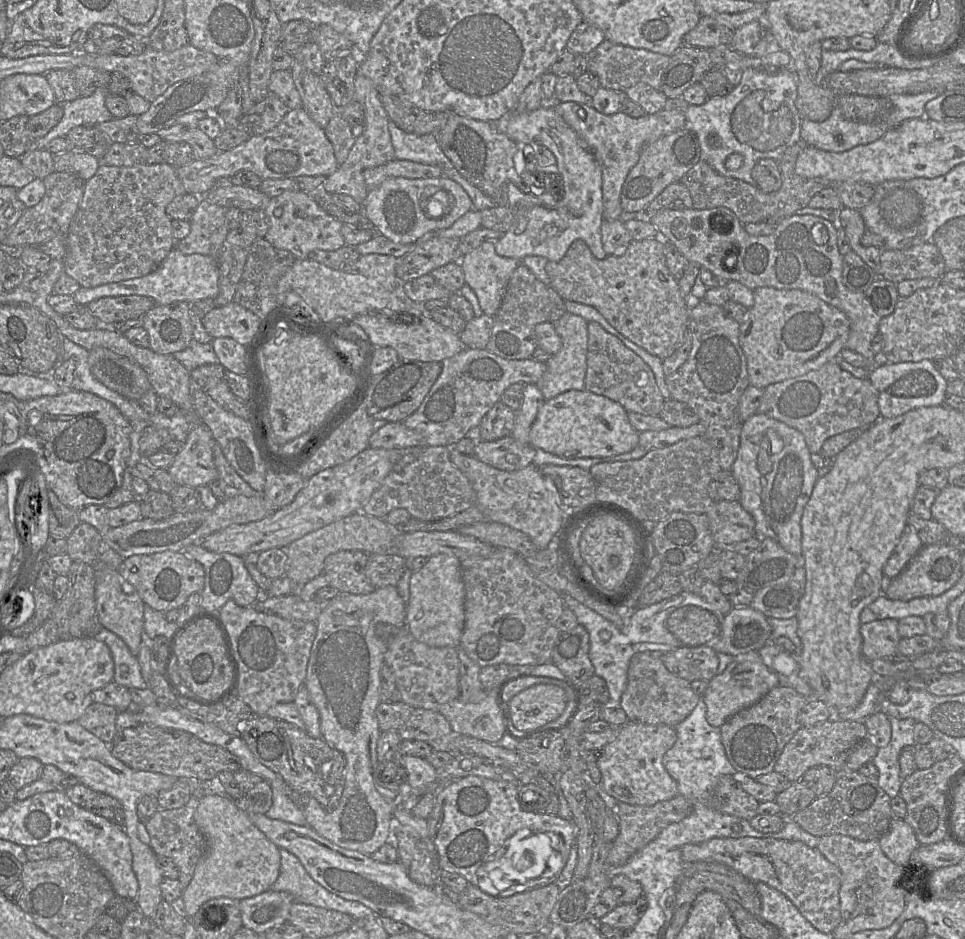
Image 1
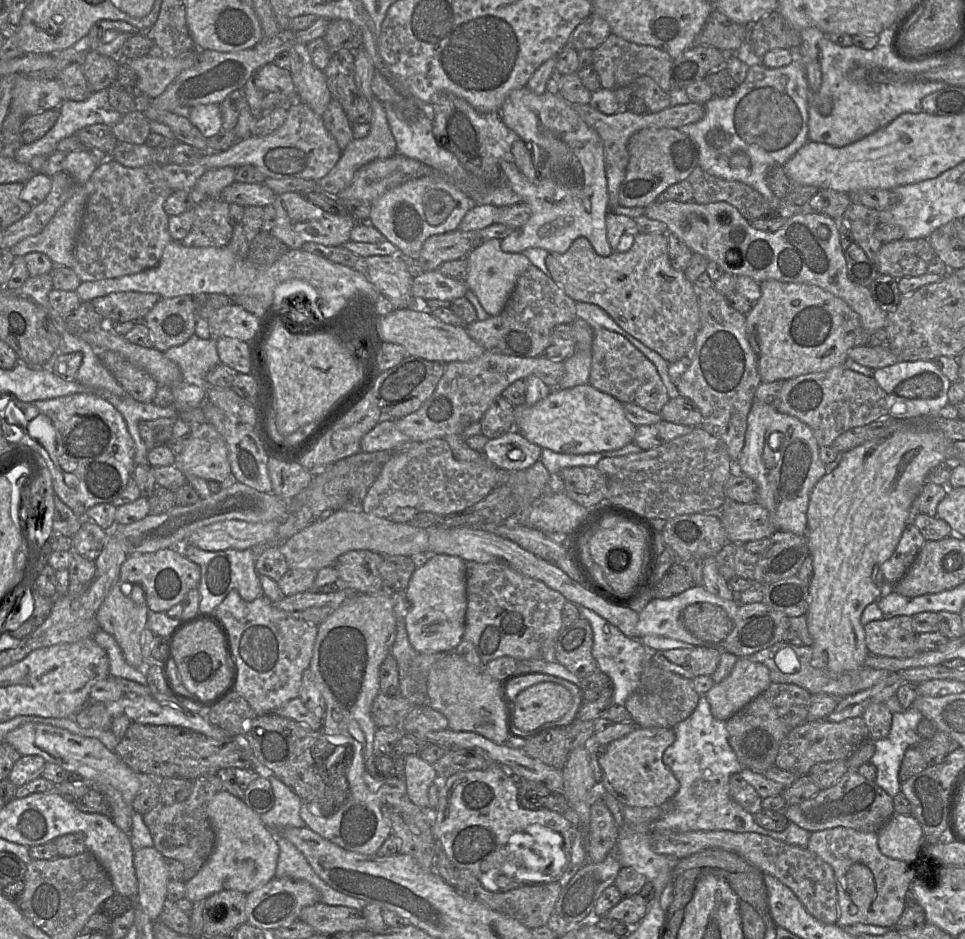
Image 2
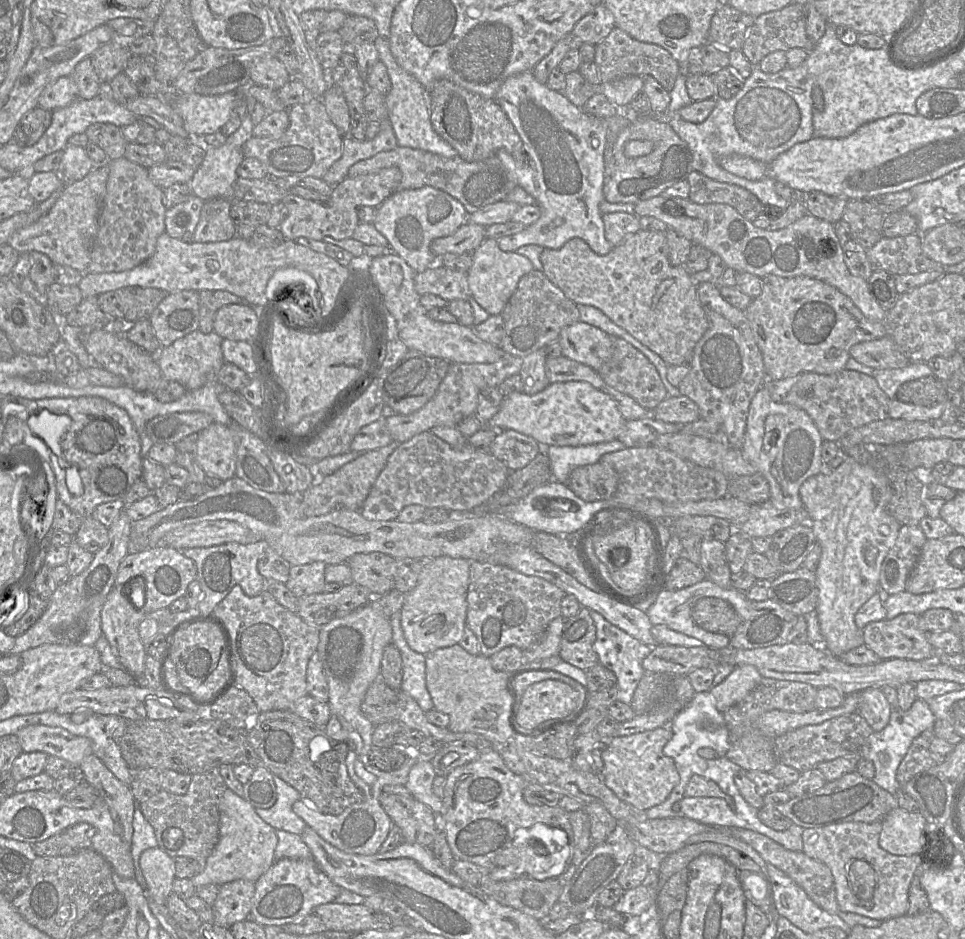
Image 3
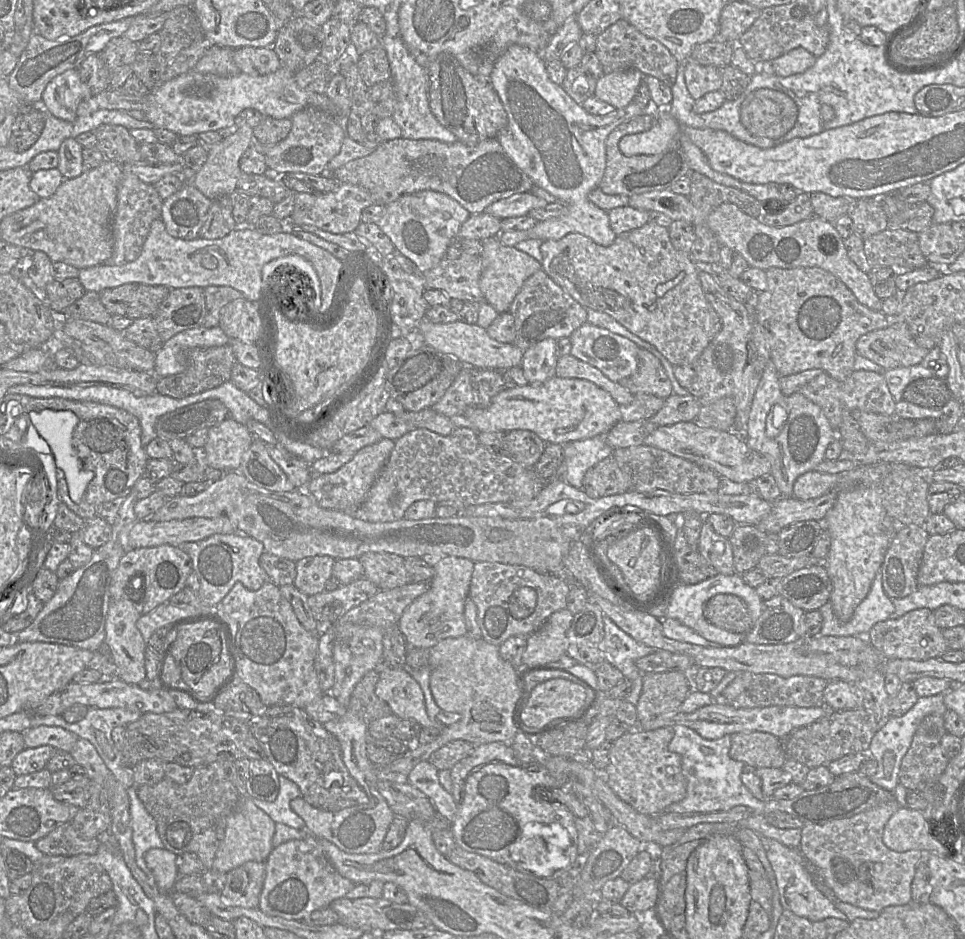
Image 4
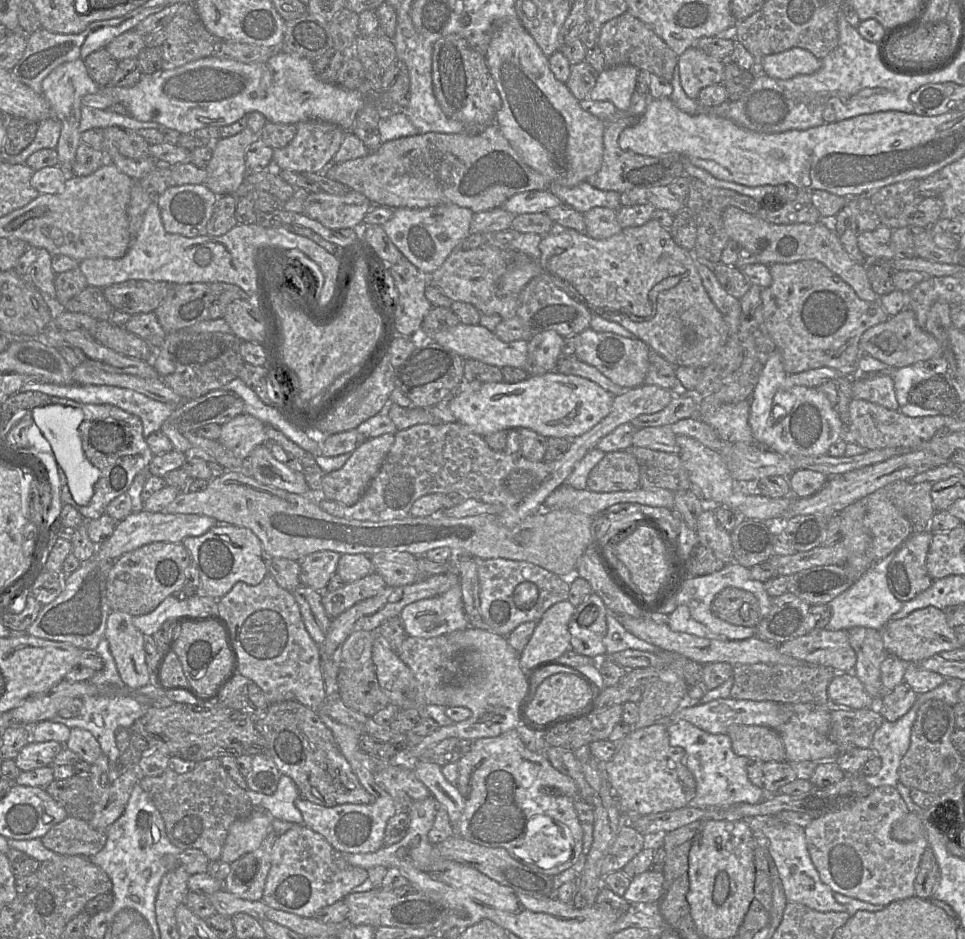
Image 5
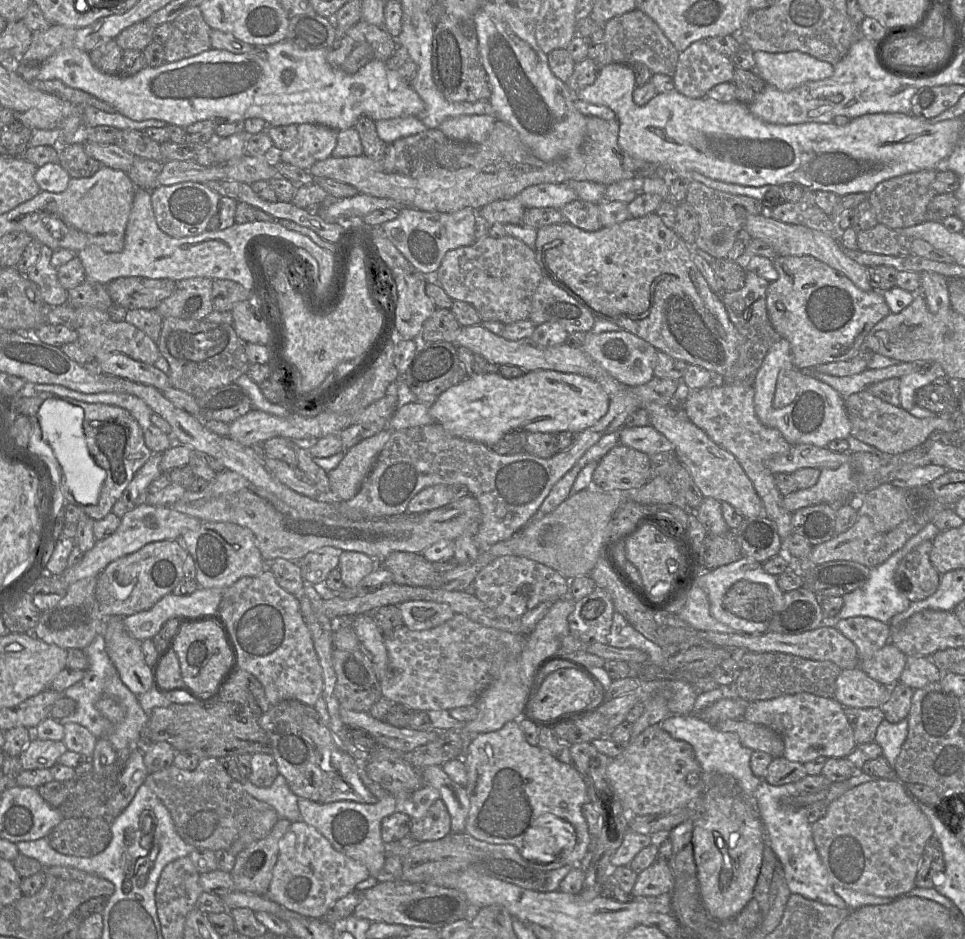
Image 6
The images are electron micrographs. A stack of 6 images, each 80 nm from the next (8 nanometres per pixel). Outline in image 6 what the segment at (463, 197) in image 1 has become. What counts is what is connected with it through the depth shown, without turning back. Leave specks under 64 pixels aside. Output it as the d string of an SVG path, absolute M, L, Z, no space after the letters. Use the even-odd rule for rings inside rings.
M404 207L396 219L383 223L381 229L417 271L430 277L434 276L449 250L474 244L477 213L478 211L471 207L449 213Z

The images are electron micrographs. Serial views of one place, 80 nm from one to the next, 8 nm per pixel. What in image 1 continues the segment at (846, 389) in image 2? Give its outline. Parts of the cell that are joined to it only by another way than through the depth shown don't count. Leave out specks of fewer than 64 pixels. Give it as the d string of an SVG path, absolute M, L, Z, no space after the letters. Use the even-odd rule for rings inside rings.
M832 360L817 370L767 386L757 413L800 431L810 453L815 454L821 452L828 438L855 428L869 427L881 419L879 394L868 378L856 378Z

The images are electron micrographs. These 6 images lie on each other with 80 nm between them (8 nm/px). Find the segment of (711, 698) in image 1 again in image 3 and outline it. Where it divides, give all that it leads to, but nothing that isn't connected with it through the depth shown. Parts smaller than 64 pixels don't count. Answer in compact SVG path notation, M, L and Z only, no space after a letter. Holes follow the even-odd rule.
M752 665L735 666L733 672L719 685L712 686L712 694L718 711L724 713L729 707L744 699L762 680Z

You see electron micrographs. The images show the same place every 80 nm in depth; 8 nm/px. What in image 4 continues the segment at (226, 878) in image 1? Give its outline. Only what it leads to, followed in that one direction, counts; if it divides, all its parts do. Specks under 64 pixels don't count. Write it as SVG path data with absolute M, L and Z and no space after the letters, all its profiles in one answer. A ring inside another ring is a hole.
M240 796L240 800L227 819L224 838L216 851L212 864L214 870L228 874L246 862L266 862L273 847L275 822L260 808L256 807L249 796Z

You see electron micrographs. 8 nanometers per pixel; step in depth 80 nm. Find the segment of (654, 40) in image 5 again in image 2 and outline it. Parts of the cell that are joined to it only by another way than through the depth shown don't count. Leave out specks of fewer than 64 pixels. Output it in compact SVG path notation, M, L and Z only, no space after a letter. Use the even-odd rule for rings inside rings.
M610 34L597 48L593 50L592 66L597 71L602 88L614 90L632 85L640 76L651 77L659 87L669 93L671 88L671 67L673 59L659 48L649 45L639 45Z

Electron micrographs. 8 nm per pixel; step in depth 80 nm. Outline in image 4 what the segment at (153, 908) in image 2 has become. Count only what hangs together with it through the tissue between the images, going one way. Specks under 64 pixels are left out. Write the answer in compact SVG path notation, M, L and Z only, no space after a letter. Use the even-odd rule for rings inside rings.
M160 848L150 849L145 854L145 862L150 869L158 889L170 893L180 877L176 866L177 855Z

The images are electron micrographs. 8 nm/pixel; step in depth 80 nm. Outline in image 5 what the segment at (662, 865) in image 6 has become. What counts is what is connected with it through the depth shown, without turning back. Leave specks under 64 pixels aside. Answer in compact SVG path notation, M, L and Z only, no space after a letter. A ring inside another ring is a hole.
M648 870L632 879L623 897L632 906L652 905L664 890L663 884L663 872Z

